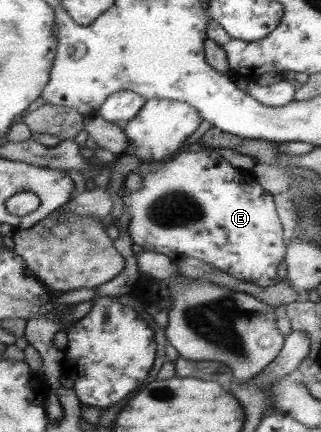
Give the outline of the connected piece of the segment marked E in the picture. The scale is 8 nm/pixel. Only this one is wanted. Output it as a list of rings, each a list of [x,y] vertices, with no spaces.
[[[187,150],[156,171],[149,171],[141,177],[142,189],[131,192],[122,185],[118,193],[124,209],[130,212],[127,231],[135,245],[150,252],[181,253],[195,257],[221,269],[223,273],[261,287],[282,281],[277,274],[277,267],[286,254],[283,227],[275,209],[274,195],[260,187],[252,170],[232,166],[217,151]]]

